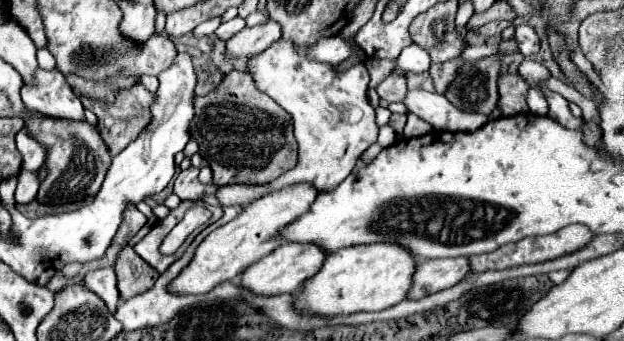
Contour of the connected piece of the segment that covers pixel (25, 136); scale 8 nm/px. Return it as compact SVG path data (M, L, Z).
M26 125L16 135L16 146L23 155L23 169L35 171L43 165L45 161L45 145L37 143L31 135Z

